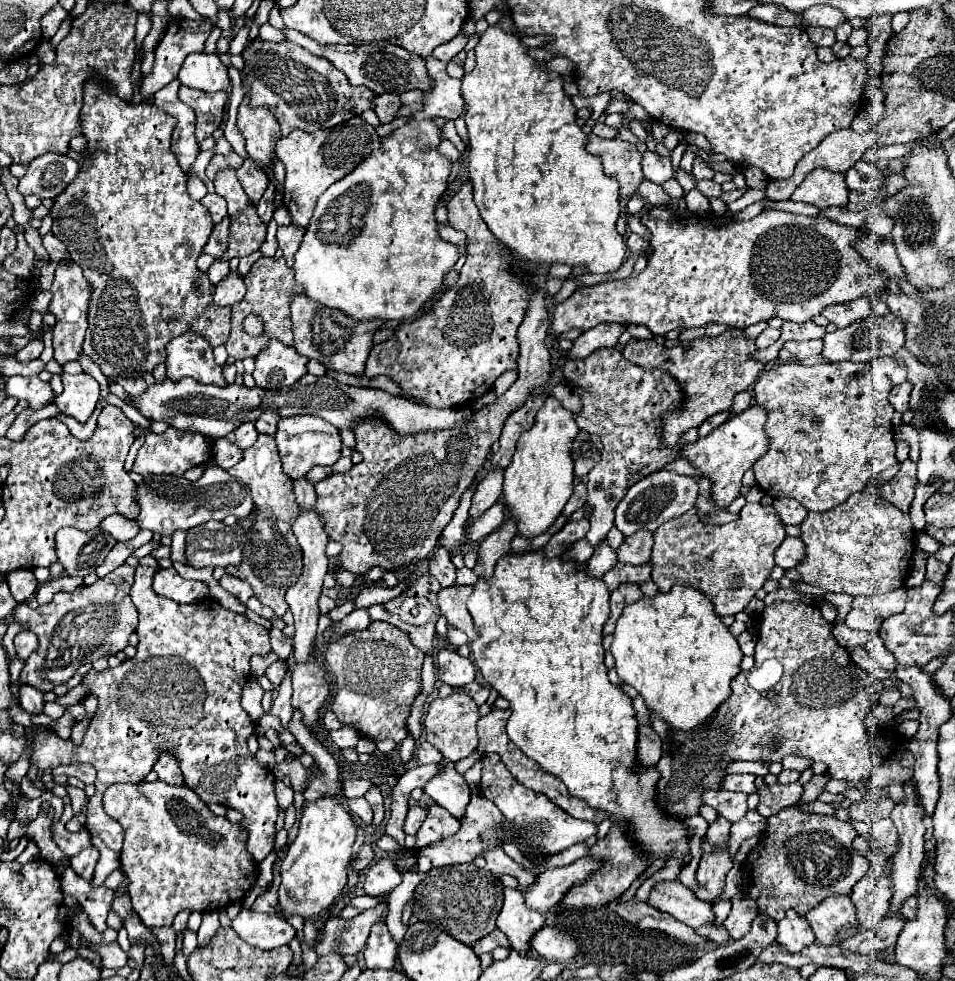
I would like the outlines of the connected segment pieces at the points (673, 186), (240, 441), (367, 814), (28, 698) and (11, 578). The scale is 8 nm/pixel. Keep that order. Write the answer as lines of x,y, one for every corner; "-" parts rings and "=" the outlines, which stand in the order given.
674,178
665,181
661,186
671,198
680,199
684,196
683,188
=
247,422
247,424
241,424
239,428
235,428
235,444
241,448
241,450
247,450
255,440
257,440
257,430
253,426
253,422
=
351,798
351,800
347,800
347,804
349,804
349,810
353,812
353,816
357,820
361,820
363,824
371,824
373,812
371,812
371,806
365,798
=
21,684
19,686
19,702
21,708
27,710
29,714
33,712
41,712
43,710
43,692
39,692
37,688
29,688
29,684
=
19,568
11,574
7,574
7,582
11,588
11,594
17,602
25,602
33,596
33,592
37,590
37,580
33,576
33,570
29,568

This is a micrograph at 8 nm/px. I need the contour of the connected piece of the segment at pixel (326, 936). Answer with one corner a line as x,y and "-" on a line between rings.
387,896
381,898
381,902
375,908
363,910
352,919
329,918
325,926
321,928
321,938
317,944
317,954
329,954
331,950
339,950
341,954
357,954
363,950
369,930
375,922
385,920
389,912

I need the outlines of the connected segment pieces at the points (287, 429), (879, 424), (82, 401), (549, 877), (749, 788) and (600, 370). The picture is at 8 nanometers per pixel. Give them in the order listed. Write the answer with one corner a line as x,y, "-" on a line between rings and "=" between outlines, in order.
281,416
275,430
275,440
283,462
283,472
291,480
305,476
313,466
333,466
341,458
339,430
315,416
=
795,362
779,364
765,370
753,386
753,400
767,410
765,432
769,438
767,452
753,464
757,484
773,500
795,498
809,512
825,512
863,490
869,478
881,470
895,466
893,414
887,394
893,384
887,376
875,374
869,362
827,362
815,366
799,366
=
63,374
63,394
55,398
57,408
73,416
79,422
85,422
95,410
99,398
99,382
89,374
=
585,856
571,862
569,866
545,870
543,874
537,876
537,880
531,886
521,888
527,908
537,908
537,912
545,914
551,906
555,906
563,898
563,892
567,892
573,884
587,880
589,874
595,872
597,868
599,860
=
727,774
723,778
723,784
719,784
721,790
733,790
733,792
749,792
753,794
757,788
753,784
753,774
=
599,348
587,358
567,358
563,376
571,390
581,398
581,412
575,414
577,426
583,430
601,436
603,454
601,462
587,474
587,502
593,506
591,530
585,540
599,548
605,540
609,528
613,526
613,510
617,502
625,496
627,488
641,480
643,476
661,470
667,462
679,458
677,452
681,444
695,442
699,439
698,428
693,427
683,434
677,448
667,450
659,446
659,424
661,416
667,410
675,410
683,400
683,392
677,382
661,372
643,372
643,368
627,362
617,348

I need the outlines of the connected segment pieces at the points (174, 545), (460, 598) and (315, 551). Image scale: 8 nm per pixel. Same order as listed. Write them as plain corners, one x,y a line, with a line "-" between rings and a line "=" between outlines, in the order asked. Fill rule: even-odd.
177,530
172,536
170,559
173,562
180,562
187,565
185,558
185,537
186,532
=
451,586
451,588
439,590
437,600
439,600
441,616
447,618
447,624
451,628
463,630
469,636
469,640
475,640
477,634
475,634
475,628
473,628
473,620
471,620
467,606
465,606
471,592
473,592
471,586
=
313,510
309,512
301,512
299,518
293,524
293,534
297,536
297,542
303,550
303,574
299,576
297,584
287,588
285,600
289,604
291,614
295,616
295,634
293,634
293,658
295,662
307,662
313,654
313,646
315,646
315,632
317,632
317,618
319,618
319,608
317,608
317,600
321,596
321,588
323,588
323,576
327,574
327,564
329,558
325,554
325,546
329,542
329,536
323,532
323,524
317,518
317,514

